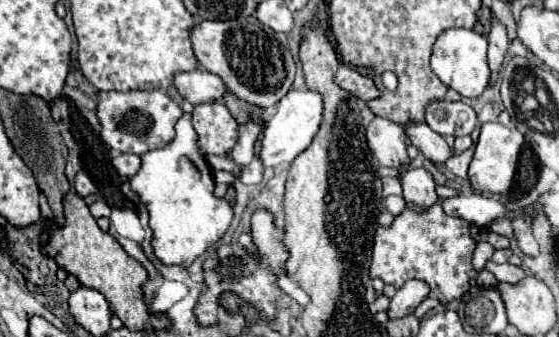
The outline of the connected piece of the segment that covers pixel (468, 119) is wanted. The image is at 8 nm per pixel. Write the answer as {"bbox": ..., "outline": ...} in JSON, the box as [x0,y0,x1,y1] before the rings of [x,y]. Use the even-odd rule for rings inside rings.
{"bbox":[425,102,477,136],"outline":[[[433,102],[425,112],[427,124],[441,136],[469,136],[477,124],[477,116],[465,102]]]}

